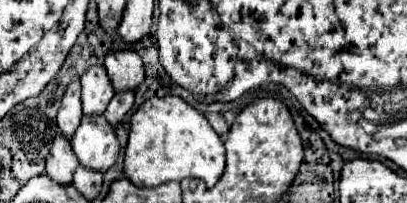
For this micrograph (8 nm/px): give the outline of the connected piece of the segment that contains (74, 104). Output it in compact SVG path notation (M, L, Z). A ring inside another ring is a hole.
M74 78L68 88L66 94L62 98L62 106L58 110L58 128L60 134L66 138L72 138L74 130L78 128L78 124L82 122L82 104L80 104L80 80Z

